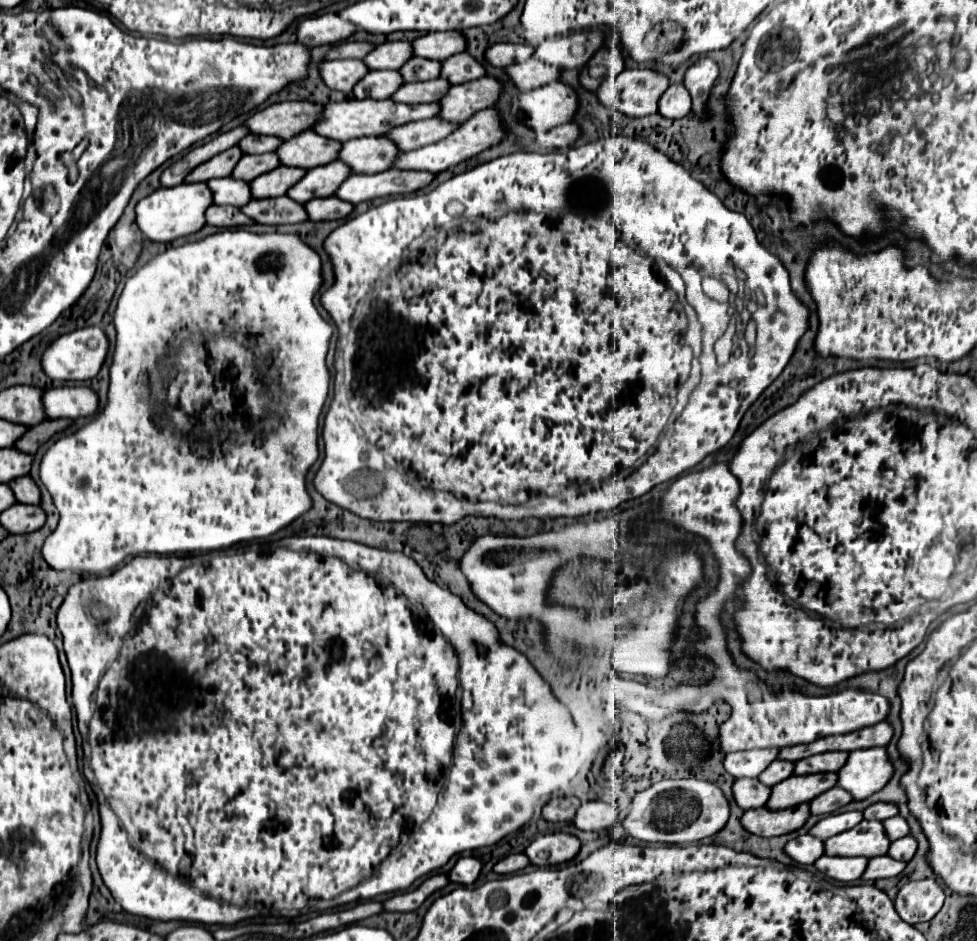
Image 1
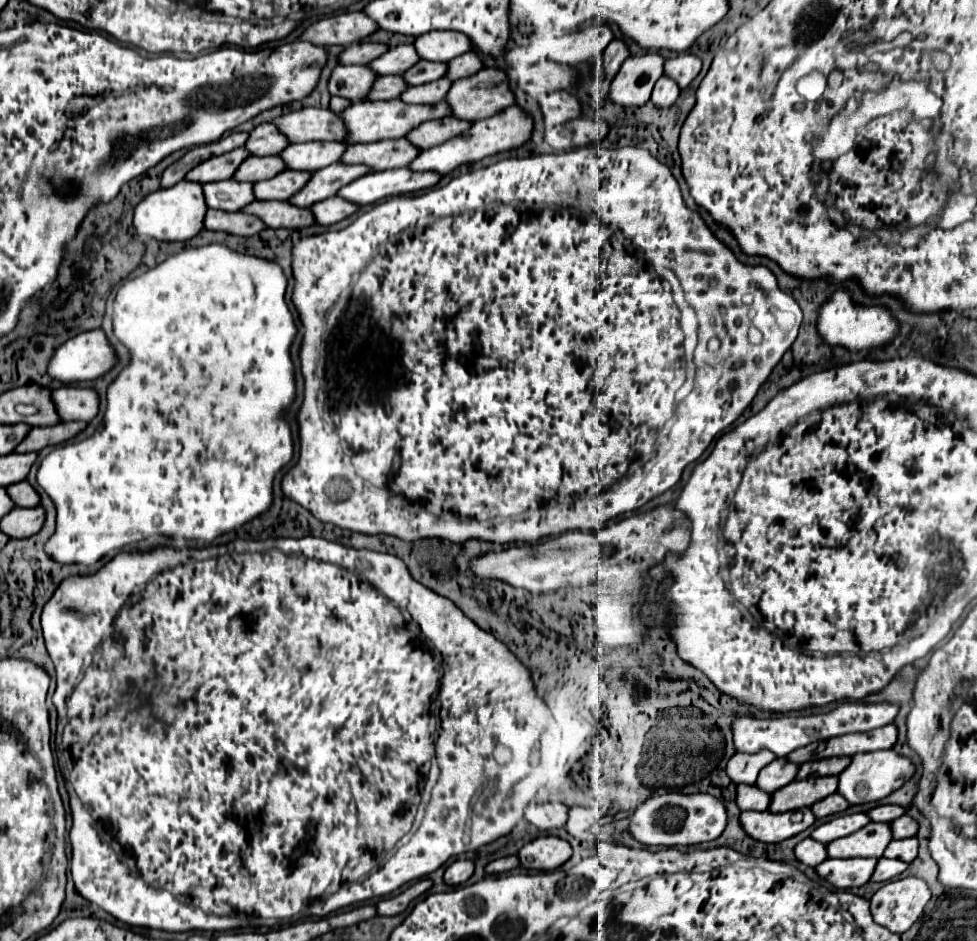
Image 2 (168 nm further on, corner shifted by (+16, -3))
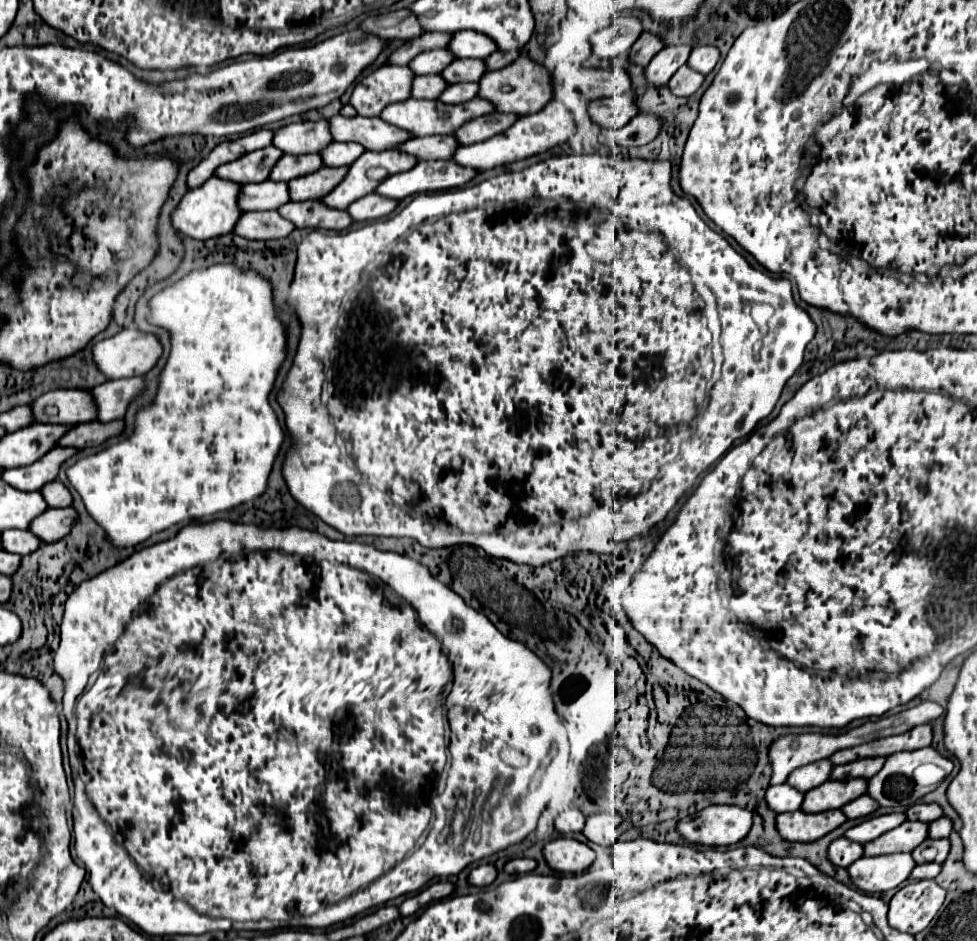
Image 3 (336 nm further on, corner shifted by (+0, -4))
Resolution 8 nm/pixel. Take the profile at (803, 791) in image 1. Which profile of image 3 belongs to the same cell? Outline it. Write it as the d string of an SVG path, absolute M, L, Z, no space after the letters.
M852 778L852 780L828 780L826 784L820 784L804 794L802 810L804 812L826 812L832 808L842 808L844 804L852 802L860 794L866 792L866 780L864 778Z

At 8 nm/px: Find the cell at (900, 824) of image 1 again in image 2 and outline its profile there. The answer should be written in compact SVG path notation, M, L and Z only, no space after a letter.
M902 815L900 819L894 819L890 825L892 825L894 839L914 837L914 835L916 835L916 831L918 831L918 823L916 823L910 815Z

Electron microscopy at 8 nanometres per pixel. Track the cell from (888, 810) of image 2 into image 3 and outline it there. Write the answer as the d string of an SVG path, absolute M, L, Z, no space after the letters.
M914 804L906 810L908 820L920 820L920 822L932 822L942 816L942 808L938 804Z

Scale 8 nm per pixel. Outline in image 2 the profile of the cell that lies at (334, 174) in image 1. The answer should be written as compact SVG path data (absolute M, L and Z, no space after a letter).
M332 163L316 173L312 173L312 179L304 185L302 191L298 191L290 203L296 207L312 207L318 201L324 201L332 195L336 195L344 185L364 177L364 173L370 173L368 167L348 167L346 163Z

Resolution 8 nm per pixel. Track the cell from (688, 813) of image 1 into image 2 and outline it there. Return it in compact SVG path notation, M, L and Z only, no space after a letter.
M666 793L656 795L644 801L630 819L630 833L642 845L660 845L660 847L676 847L676 845L698 845L706 841L714 841L726 829L726 809L724 805L708 795L680 795L680 793Z

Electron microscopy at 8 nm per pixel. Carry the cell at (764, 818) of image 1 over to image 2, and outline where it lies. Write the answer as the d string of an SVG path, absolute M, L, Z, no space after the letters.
M808 807L800 811L788 811L788 813L758 813L758 811L744 811L742 813L742 827L744 831L762 843L780 843L784 839L790 839L808 827L812 827L816 817Z

